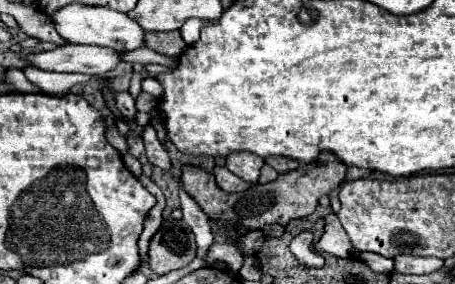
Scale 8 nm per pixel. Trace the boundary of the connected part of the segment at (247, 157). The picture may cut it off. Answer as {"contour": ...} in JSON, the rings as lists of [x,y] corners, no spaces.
{"contour":[[[234,153],[232,157],[226,157],[226,167],[248,183],[258,181],[262,165],[264,165],[264,159],[252,155],[252,153]]]}

